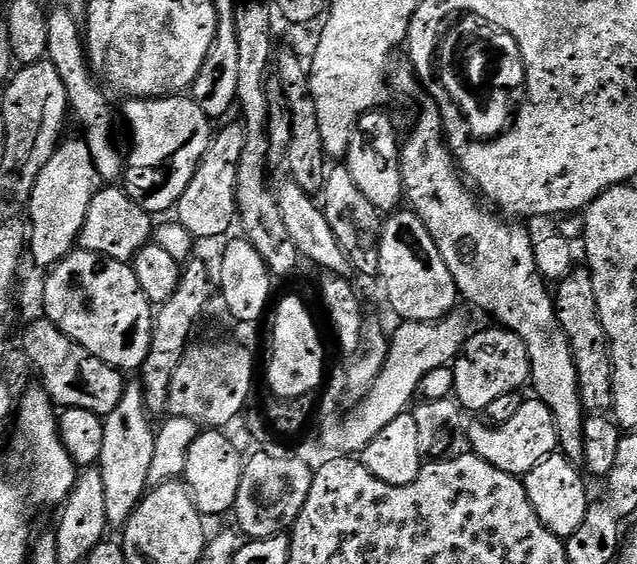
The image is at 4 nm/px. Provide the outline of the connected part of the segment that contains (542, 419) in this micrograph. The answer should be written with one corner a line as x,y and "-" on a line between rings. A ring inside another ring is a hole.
526,399
523,407
508,422
496,426
480,423
469,432
469,440
473,443
472,451
479,458
491,462
491,466
512,476
524,478
532,468
539,466
539,462
543,462
543,458
554,455
558,451
555,418
542,400

